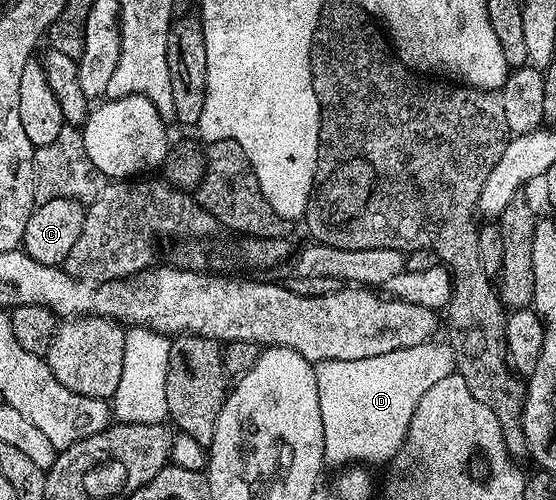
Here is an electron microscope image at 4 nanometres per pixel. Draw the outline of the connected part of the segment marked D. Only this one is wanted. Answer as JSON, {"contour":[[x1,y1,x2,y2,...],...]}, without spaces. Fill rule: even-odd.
{"contour":[[429,342,418,346,406,346,402,350,390,350,390,354,378,354,374,358,357,360,333,360,315,365,318,382,318,410,322,410,324,431,324,458,329,465,371,466,383,465,398,454,410,430,410,418,422,402,422,394,438,382,438,378,453,375,456,356,446,342]]}

